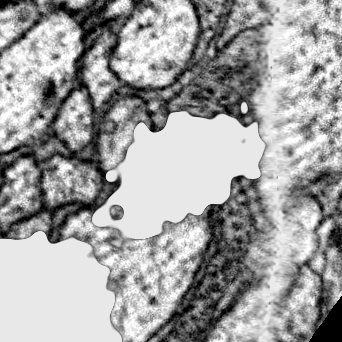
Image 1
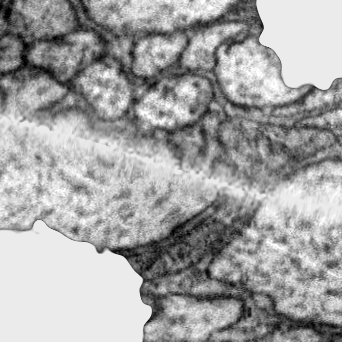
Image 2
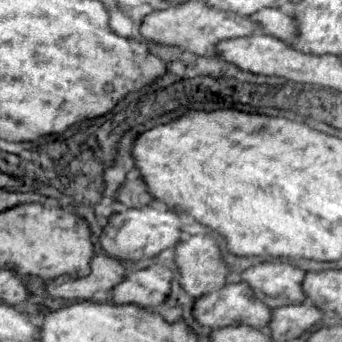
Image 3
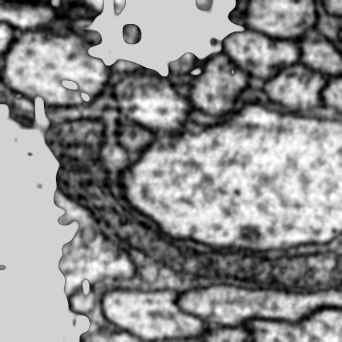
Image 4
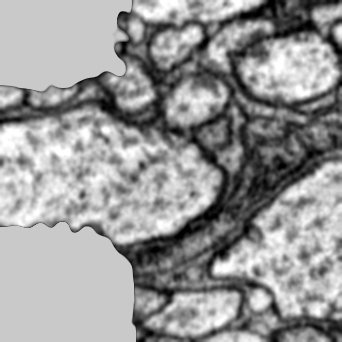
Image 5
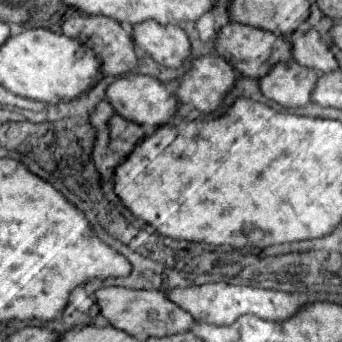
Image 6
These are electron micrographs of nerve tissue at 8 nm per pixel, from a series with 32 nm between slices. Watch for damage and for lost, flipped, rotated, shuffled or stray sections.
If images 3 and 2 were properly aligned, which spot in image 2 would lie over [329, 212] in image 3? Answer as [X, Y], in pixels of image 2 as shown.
[17, 173]

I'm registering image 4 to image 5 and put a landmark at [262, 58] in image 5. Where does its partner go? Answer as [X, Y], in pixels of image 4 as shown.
[79, 58]

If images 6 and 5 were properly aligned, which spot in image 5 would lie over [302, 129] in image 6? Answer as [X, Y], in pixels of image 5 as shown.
[39, 129]

